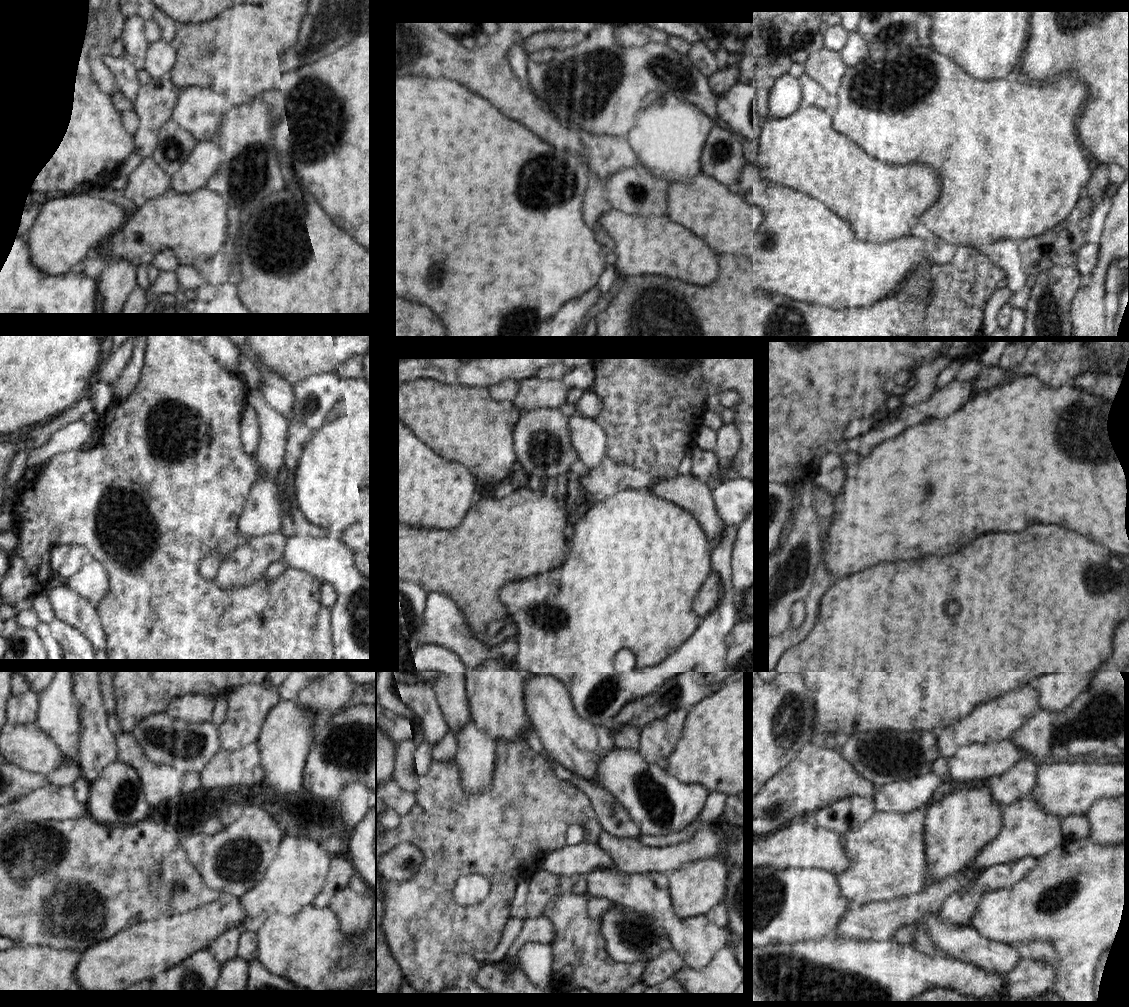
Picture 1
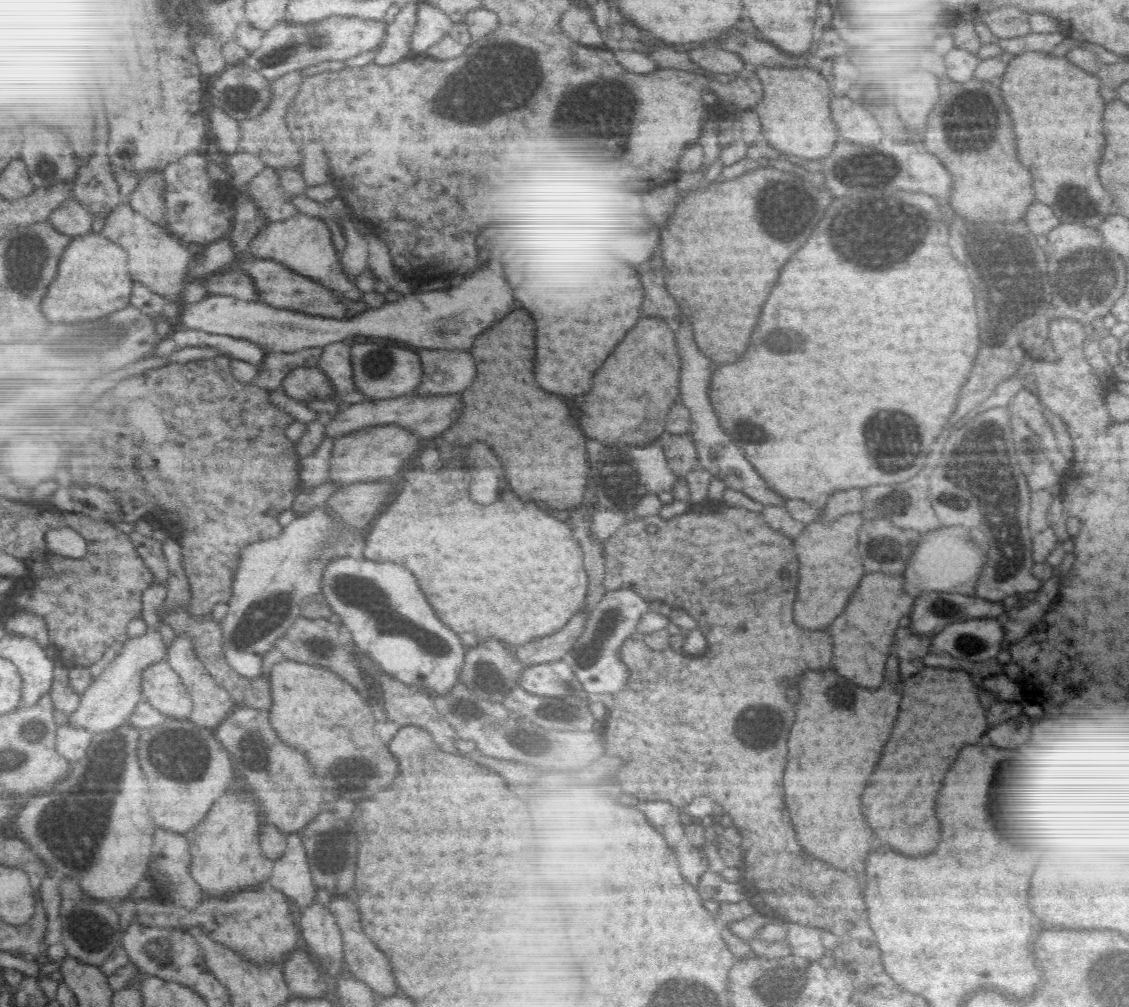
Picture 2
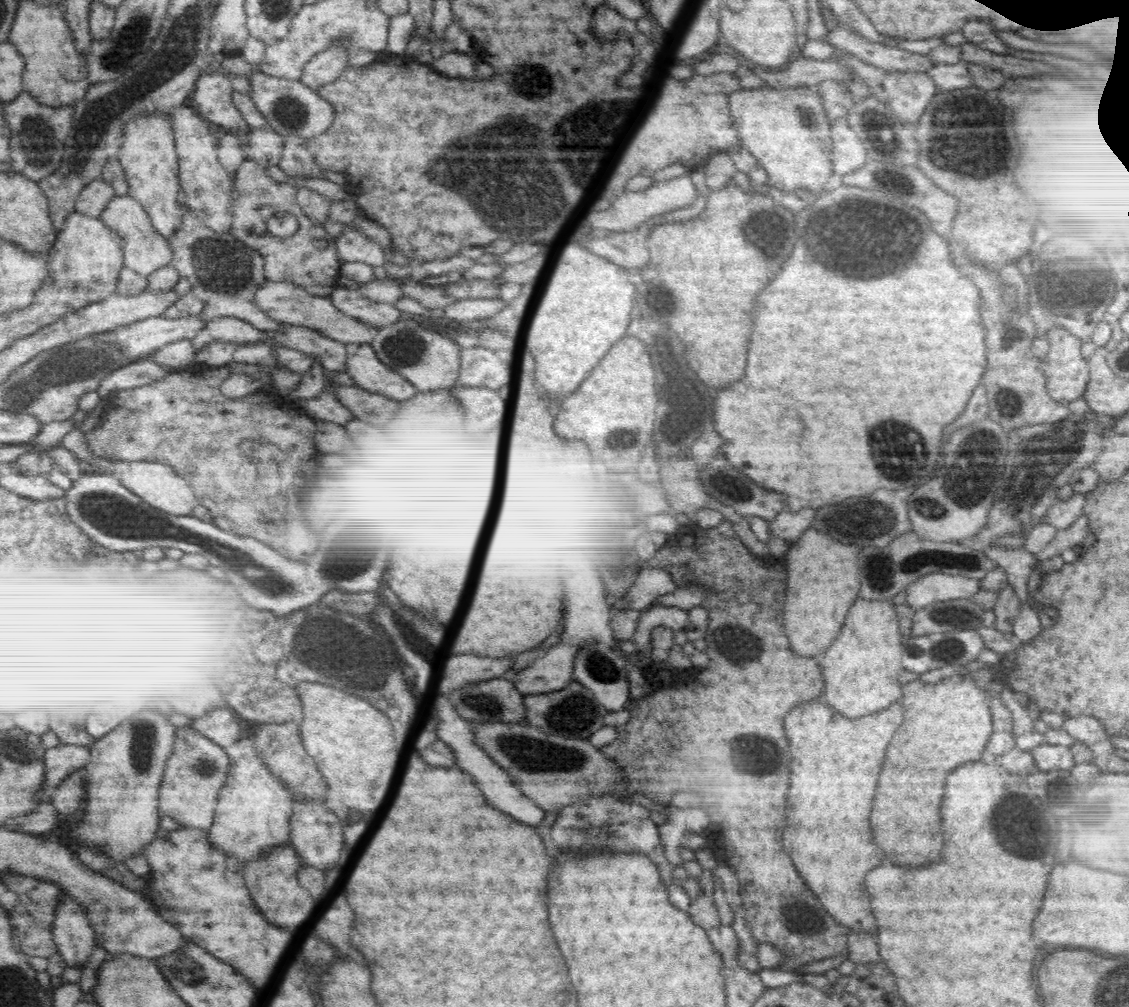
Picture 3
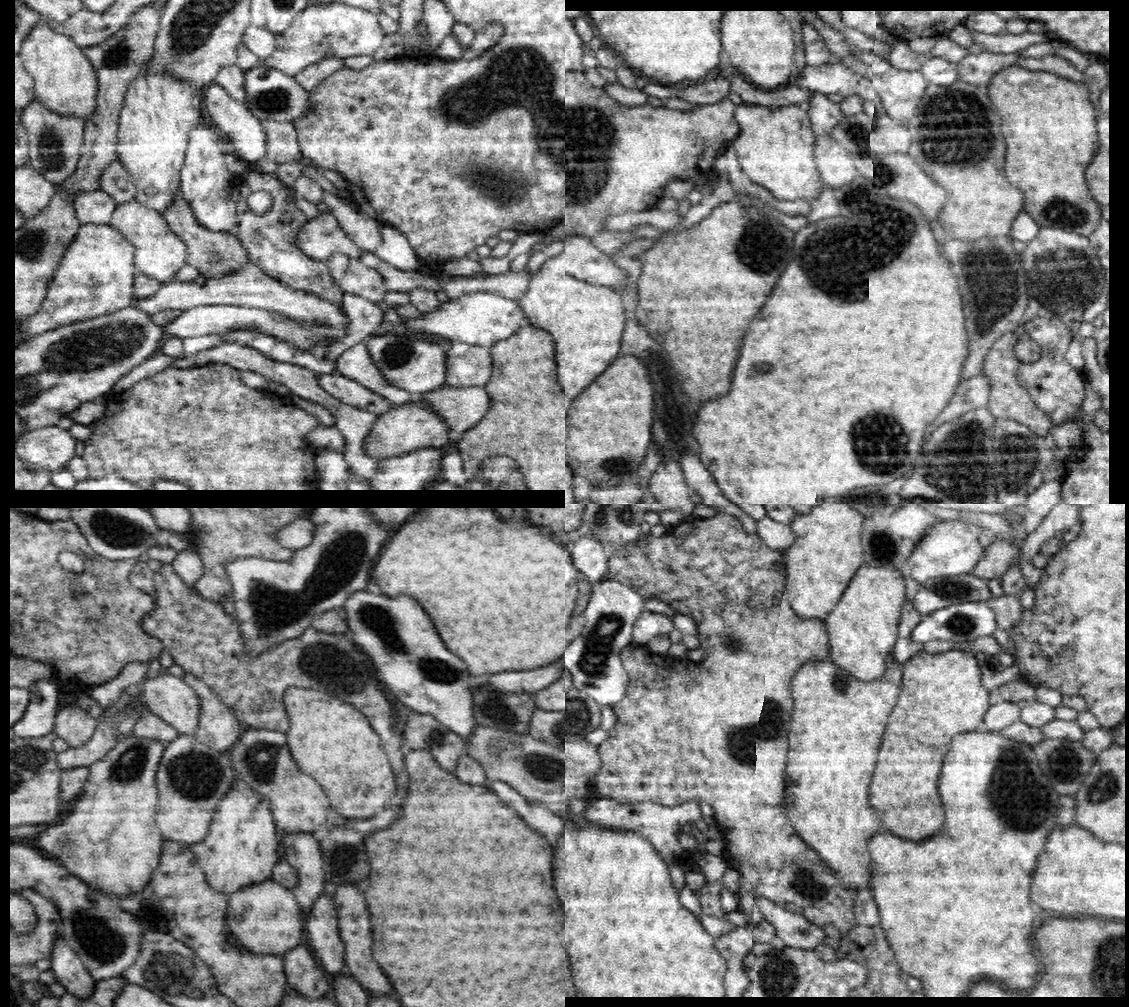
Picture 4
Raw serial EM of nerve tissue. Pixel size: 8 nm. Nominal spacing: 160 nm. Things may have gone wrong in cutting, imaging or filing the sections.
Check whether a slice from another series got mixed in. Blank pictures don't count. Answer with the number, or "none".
none

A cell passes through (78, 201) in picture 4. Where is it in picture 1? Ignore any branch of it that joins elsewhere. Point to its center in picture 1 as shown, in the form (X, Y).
(232, 985)

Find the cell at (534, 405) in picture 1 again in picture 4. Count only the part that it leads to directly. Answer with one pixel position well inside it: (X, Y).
(669, 489)

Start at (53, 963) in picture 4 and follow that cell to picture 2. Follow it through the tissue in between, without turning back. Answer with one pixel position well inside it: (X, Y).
(91, 986)

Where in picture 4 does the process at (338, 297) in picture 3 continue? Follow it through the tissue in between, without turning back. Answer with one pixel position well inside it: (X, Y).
(365, 317)

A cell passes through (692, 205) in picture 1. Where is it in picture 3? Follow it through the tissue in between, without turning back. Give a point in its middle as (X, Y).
(861, 670)

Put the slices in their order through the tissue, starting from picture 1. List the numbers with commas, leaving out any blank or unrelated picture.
1, 2, 4, 3

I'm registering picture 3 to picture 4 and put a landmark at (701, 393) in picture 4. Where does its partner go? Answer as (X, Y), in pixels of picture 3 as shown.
(710, 364)

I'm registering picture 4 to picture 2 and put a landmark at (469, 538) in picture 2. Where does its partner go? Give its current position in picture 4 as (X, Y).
(476, 555)

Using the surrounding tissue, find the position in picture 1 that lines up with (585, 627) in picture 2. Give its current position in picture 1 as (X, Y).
(708, 501)

